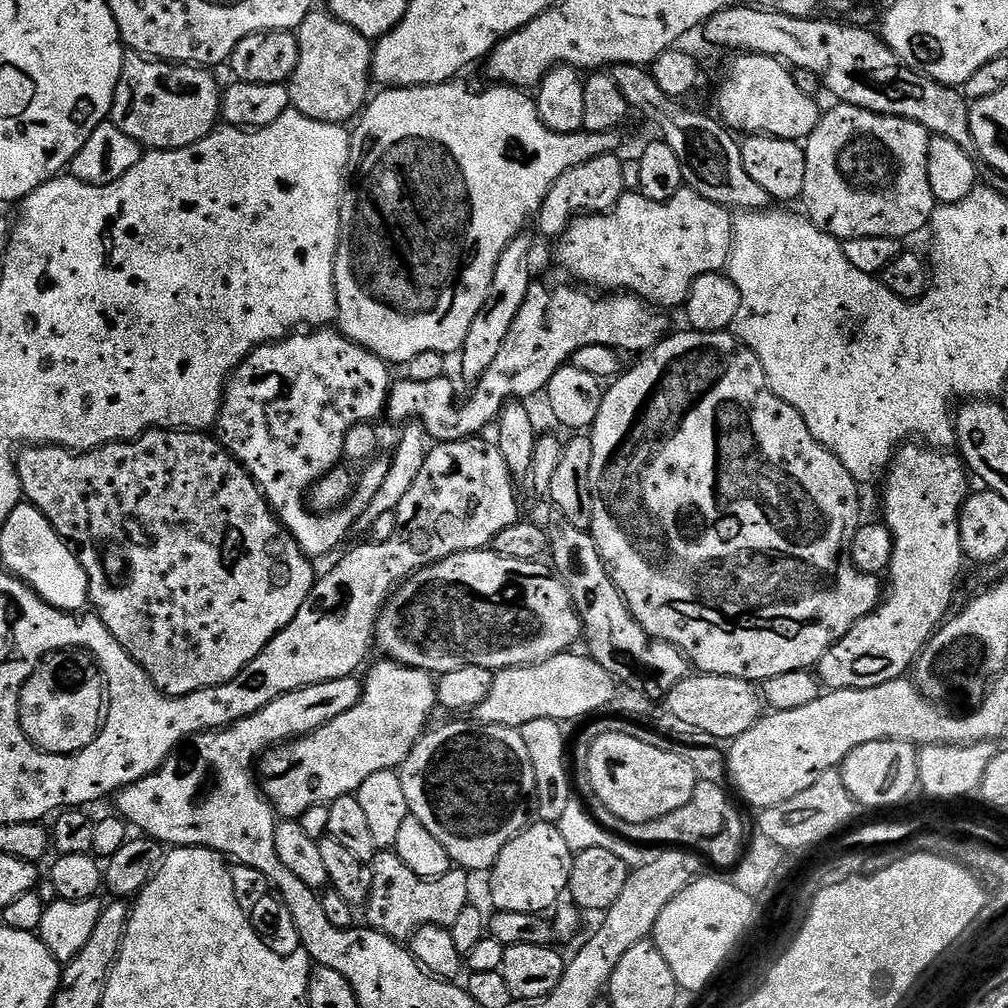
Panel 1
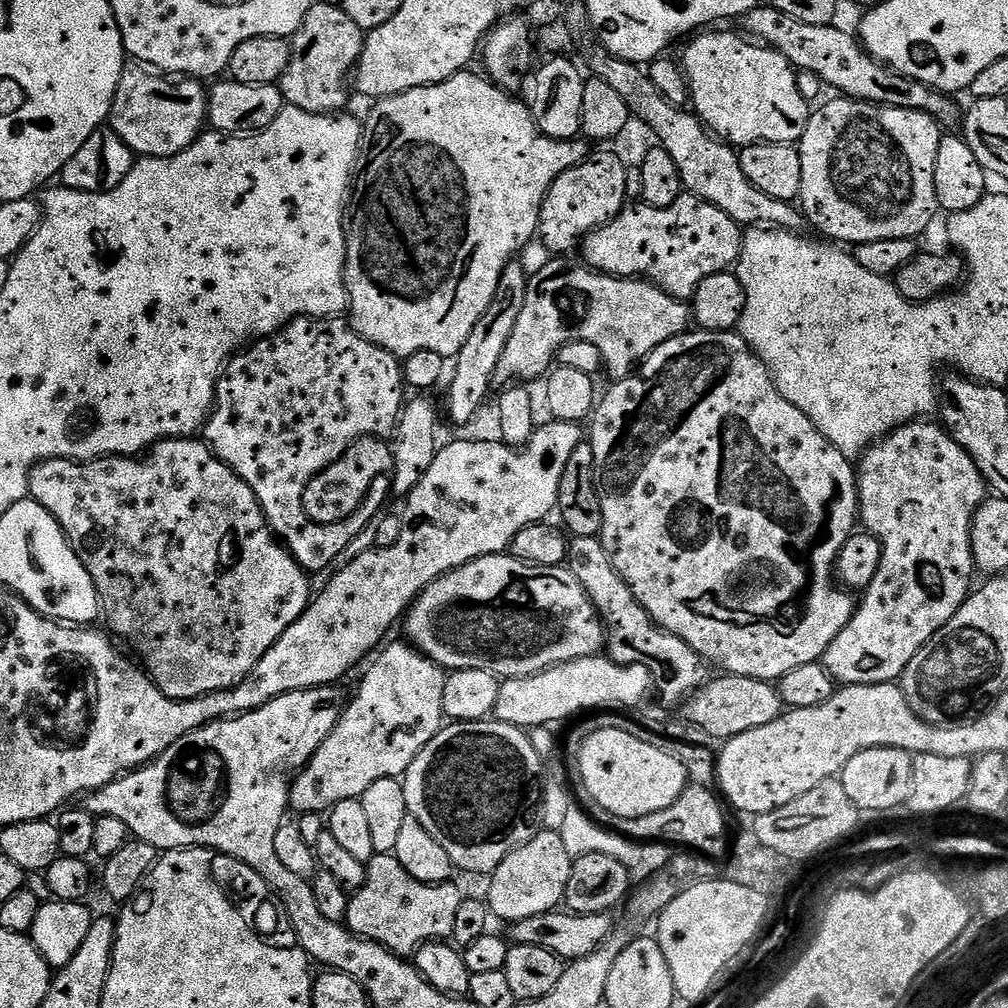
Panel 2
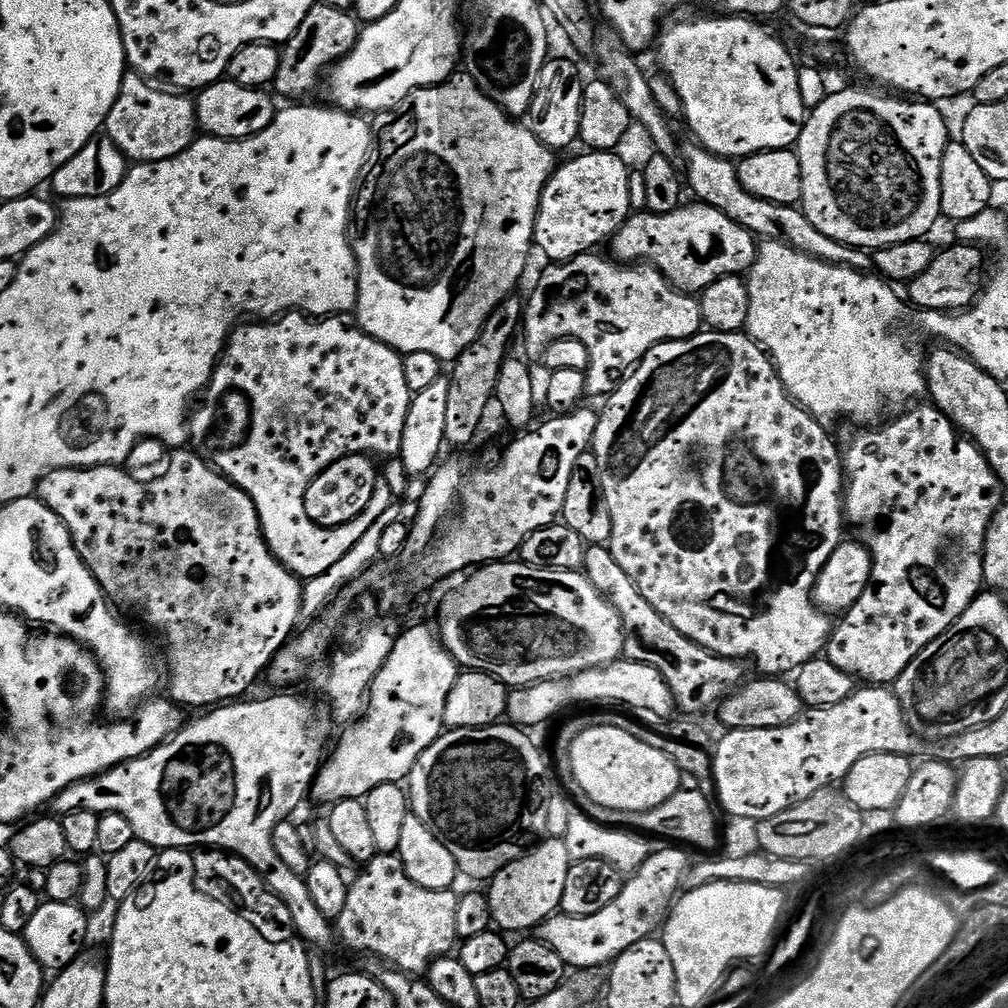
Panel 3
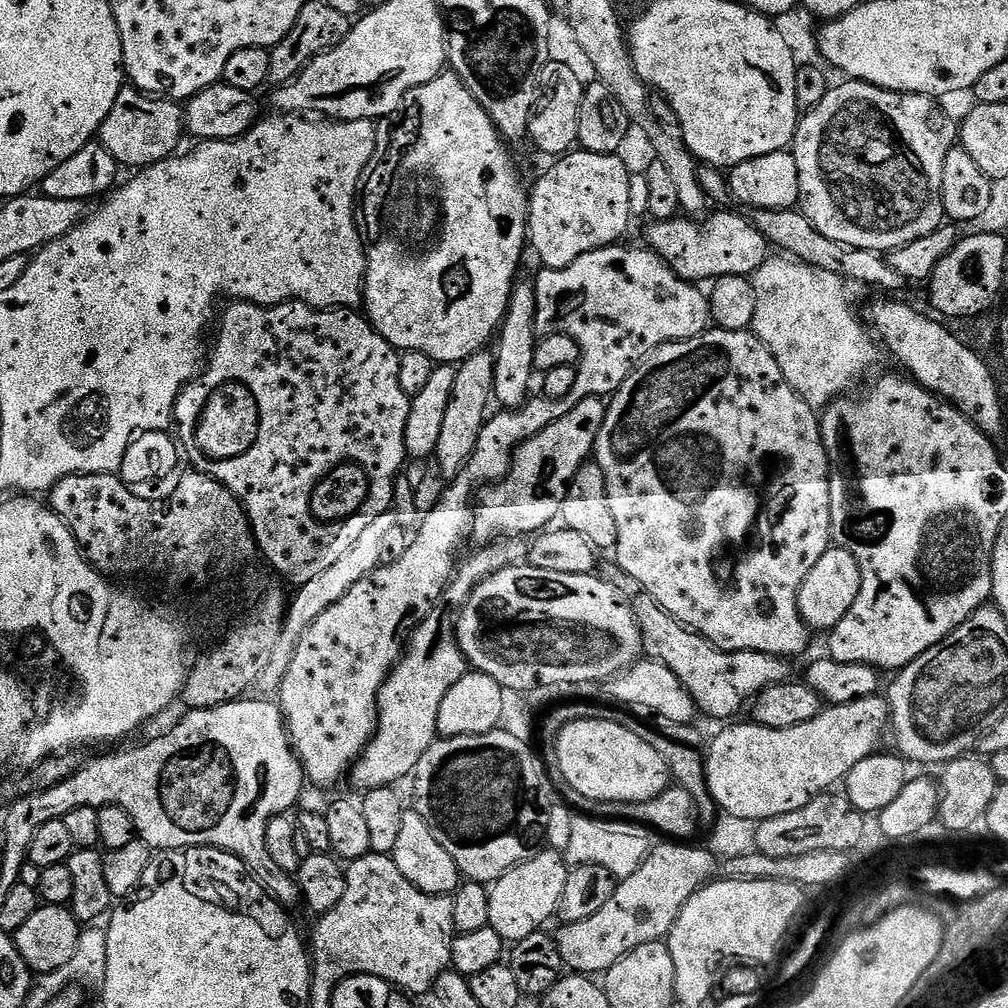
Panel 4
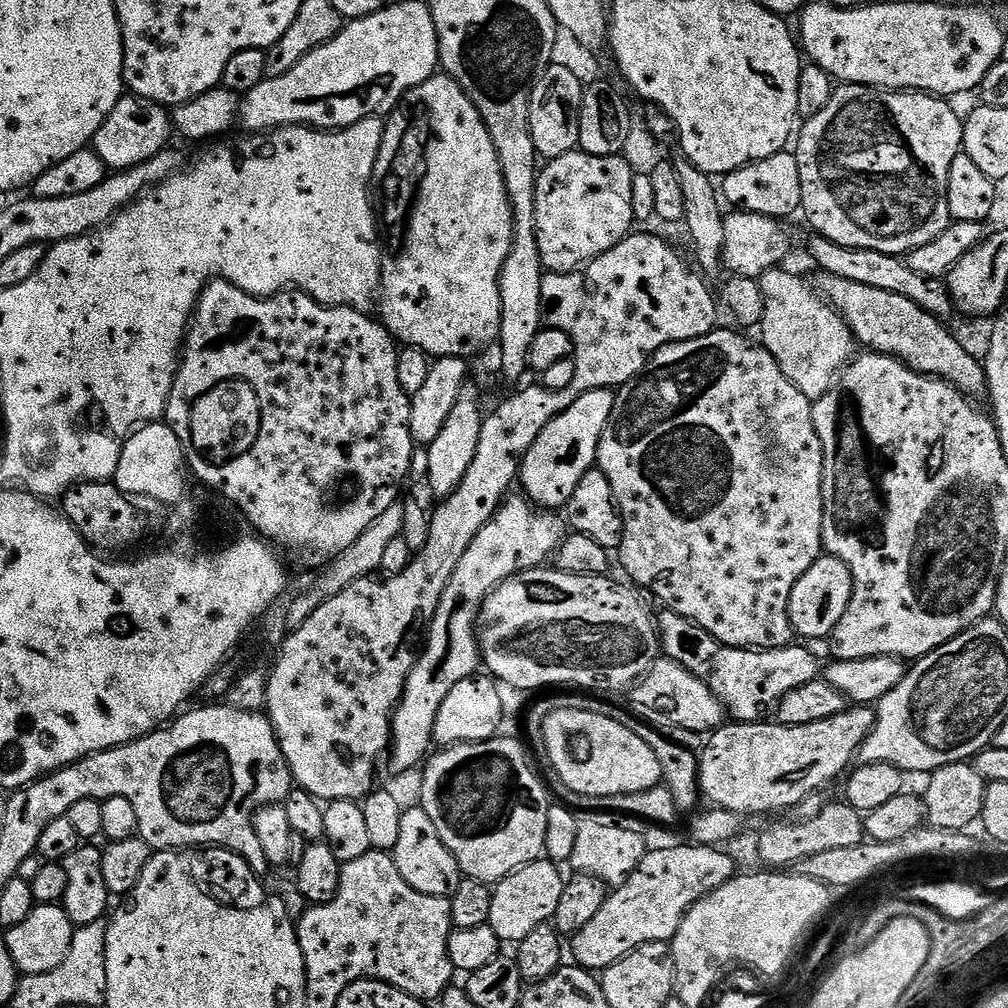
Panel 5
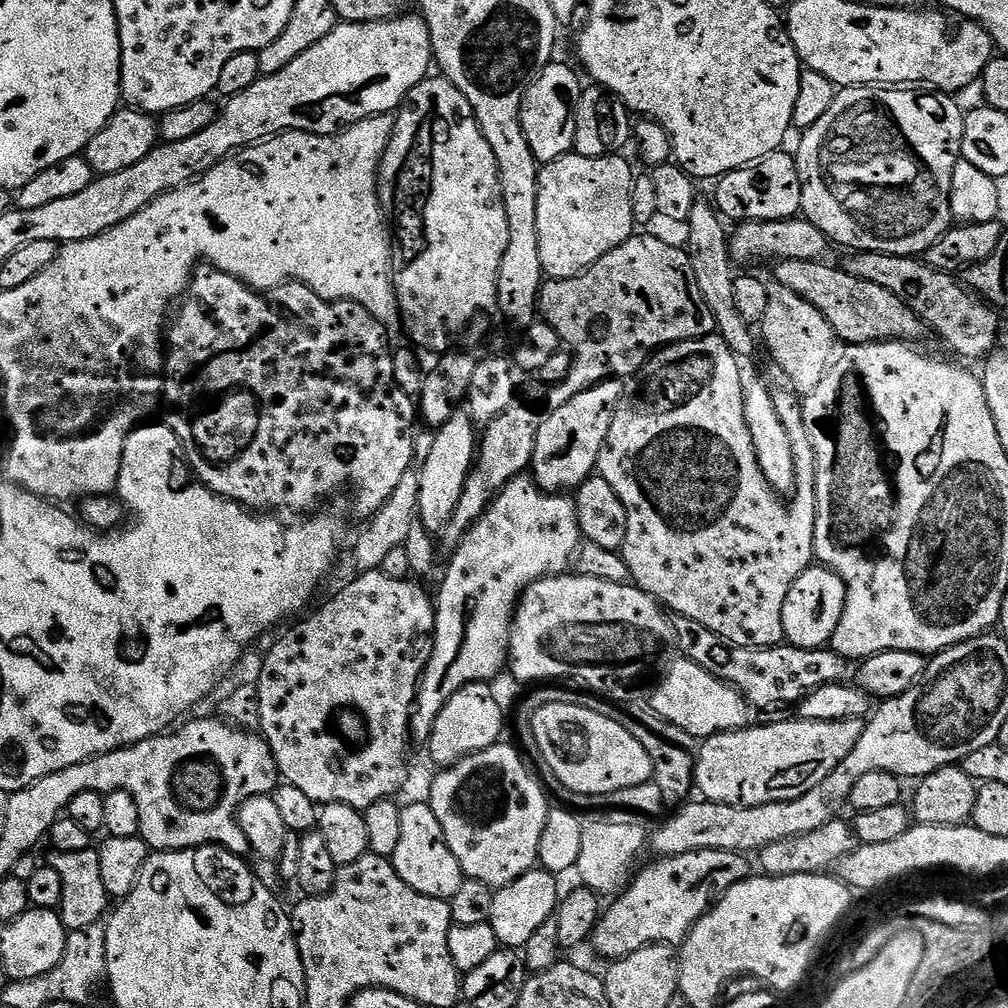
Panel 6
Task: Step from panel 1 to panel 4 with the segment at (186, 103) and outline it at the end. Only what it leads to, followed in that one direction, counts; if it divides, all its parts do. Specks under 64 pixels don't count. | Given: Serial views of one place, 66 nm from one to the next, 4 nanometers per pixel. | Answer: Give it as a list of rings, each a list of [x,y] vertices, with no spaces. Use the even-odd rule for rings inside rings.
[[[125,86],[120,89],[110,114],[106,114],[98,140],[110,150],[117,165],[124,167],[125,164],[131,170],[139,170],[169,159],[179,149],[176,147],[180,144],[180,135],[183,137],[185,132],[184,114],[177,101],[150,96],[139,88]]]

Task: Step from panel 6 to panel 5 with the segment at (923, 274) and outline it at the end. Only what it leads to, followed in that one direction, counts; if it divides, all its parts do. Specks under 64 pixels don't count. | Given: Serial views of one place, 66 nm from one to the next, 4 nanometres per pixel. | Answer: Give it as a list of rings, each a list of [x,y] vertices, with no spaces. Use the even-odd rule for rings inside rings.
[[[809,235],[808,252],[816,259],[821,273],[834,278],[846,278],[846,282],[862,282],[862,286],[870,286],[874,290],[890,290],[890,294],[902,294],[902,298],[910,298],[910,302],[918,302],[922,310],[931,316],[948,318],[953,315],[952,299],[944,280],[931,280],[922,274],[914,274],[910,266],[899,256],[891,256],[878,250],[865,248],[847,248],[838,246],[838,242],[830,242],[830,238]]]

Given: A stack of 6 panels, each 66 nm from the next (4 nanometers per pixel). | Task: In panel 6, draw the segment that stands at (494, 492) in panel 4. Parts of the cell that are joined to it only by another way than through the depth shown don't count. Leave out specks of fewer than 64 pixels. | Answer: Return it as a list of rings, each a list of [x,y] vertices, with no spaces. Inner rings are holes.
[[[619,379],[604,380],[601,384],[592,385],[590,390],[577,394],[575,398],[570,398],[562,410],[554,410],[545,418],[542,430],[538,430],[530,465],[531,475],[540,489],[564,494],[579,488],[583,480],[597,471],[596,463],[606,442],[606,434],[610,434],[610,422],[623,393],[624,384]]]

